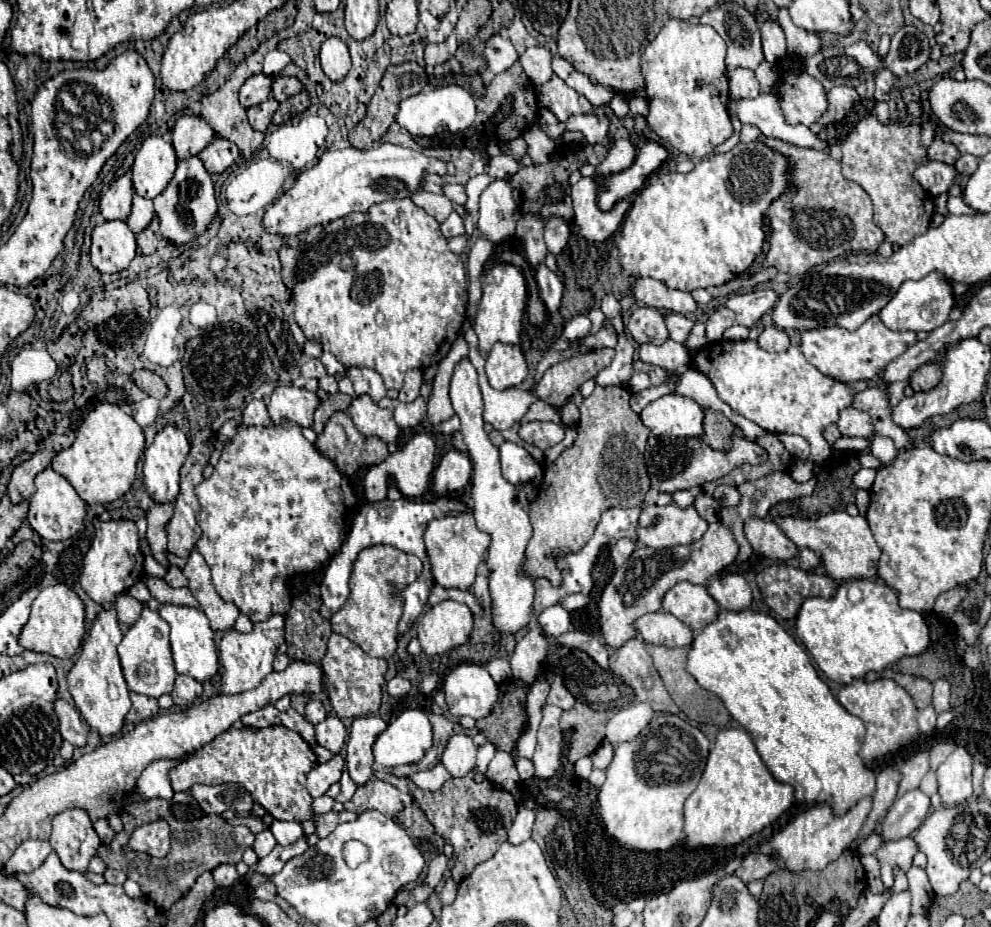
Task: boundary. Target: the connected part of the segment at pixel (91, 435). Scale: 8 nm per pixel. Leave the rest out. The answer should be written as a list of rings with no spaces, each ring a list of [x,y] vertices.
[[[101,404],[83,420],[71,448],[61,450],[53,458],[53,470],[59,472],[75,492],[89,504],[107,504],[119,500],[135,482],[137,462],[145,450],[141,426],[125,414],[117,404]]]

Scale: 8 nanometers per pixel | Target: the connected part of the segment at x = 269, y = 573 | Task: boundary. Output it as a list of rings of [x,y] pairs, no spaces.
[[[283,420],[271,428],[247,428],[241,424],[233,440],[225,444],[213,476],[203,480],[195,488],[195,494],[201,504],[197,522],[203,530],[197,550],[213,572],[213,586],[223,600],[233,602],[253,622],[263,622],[273,614],[287,614],[291,608],[287,578],[319,568],[329,560],[345,542],[349,522],[357,512],[349,480],[305,440],[301,428],[291,420]]]

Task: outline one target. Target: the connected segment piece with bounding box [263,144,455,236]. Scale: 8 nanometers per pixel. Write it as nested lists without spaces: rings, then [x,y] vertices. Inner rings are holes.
[[[379,144],[369,150],[345,148],[345,150],[325,150],[321,160],[299,174],[293,188],[281,194],[265,212],[263,226],[267,232],[281,236],[297,236],[311,226],[329,224],[351,212],[367,212],[369,206],[395,198],[409,198],[421,190],[425,174],[455,174],[453,162],[443,162],[439,158],[425,156],[422,151]]]

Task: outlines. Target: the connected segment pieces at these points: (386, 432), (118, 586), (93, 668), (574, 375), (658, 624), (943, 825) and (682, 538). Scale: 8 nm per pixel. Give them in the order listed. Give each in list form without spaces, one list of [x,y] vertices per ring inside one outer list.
[[[369,396],[355,398],[347,412],[363,436],[377,436],[387,444],[397,440],[399,426],[395,424],[391,410],[379,408]]]
[[[95,520],[95,540],[83,558],[83,572],[79,576],[81,588],[97,604],[109,606],[117,594],[127,592],[139,580],[143,580],[143,554],[139,550],[139,534],[135,522]]]
[[[103,610],[89,630],[89,638],[81,648],[79,660],[67,674],[67,682],[71,684],[69,692],[75,700],[77,710],[81,712],[85,722],[101,736],[115,736],[117,732],[121,732],[125,724],[125,716],[131,708],[127,682],[123,678],[121,662],[117,654],[117,646],[121,638],[123,632],[119,630],[119,620],[115,616],[115,610]]]
[[[603,348],[593,350],[591,354],[577,354],[575,358],[567,358],[567,362],[557,362],[543,374],[535,394],[553,408],[559,408],[585,380],[595,378],[599,370],[609,366],[613,356],[613,348]]]
[[[653,612],[645,614],[635,622],[637,630],[641,632],[647,644],[663,644],[663,646],[691,646],[693,630],[679,622],[673,614],[667,612]]]
[[[955,806],[955,808],[939,808],[939,810],[933,810],[921,824],[921,828],[915,832],[915,842],[919,844],[919,850],[927,856],[927,876],[929,876],[929,882],[931,882],[931,888],[935,892],[935,896],[951,896],[955,894],[955,890],[959,888],[959,884],[963,880],[969,878],[971,874],[971,864],[967,866],[961,866],[955,858],[953,858],[953,852],[947,848],[947,836],[953,828],[953,822],[955,818],[963,812],[963,808]]]
[[[645,506],[639,516],[639,542],[649,548],[671,548],[697,542],[707,532],[707,522],[695,508]]]

